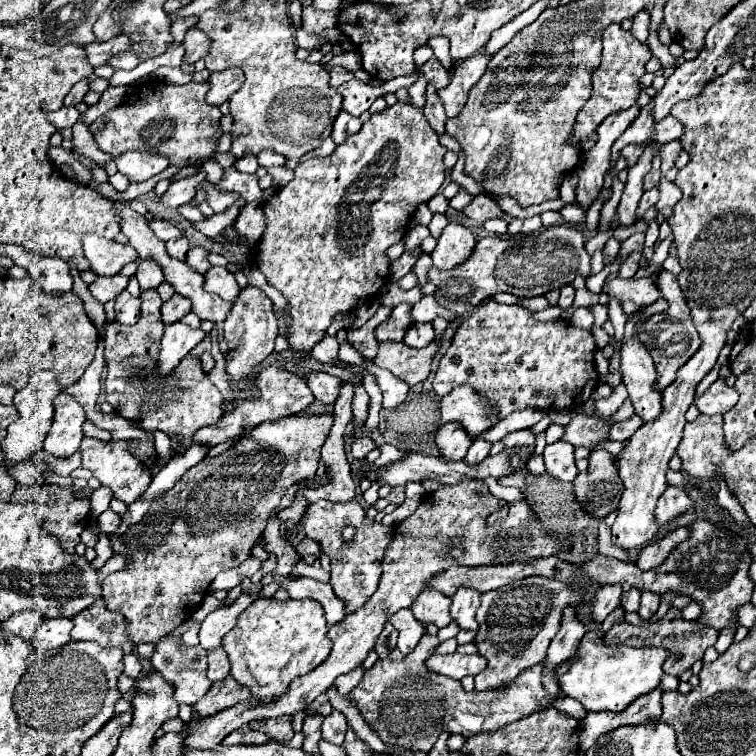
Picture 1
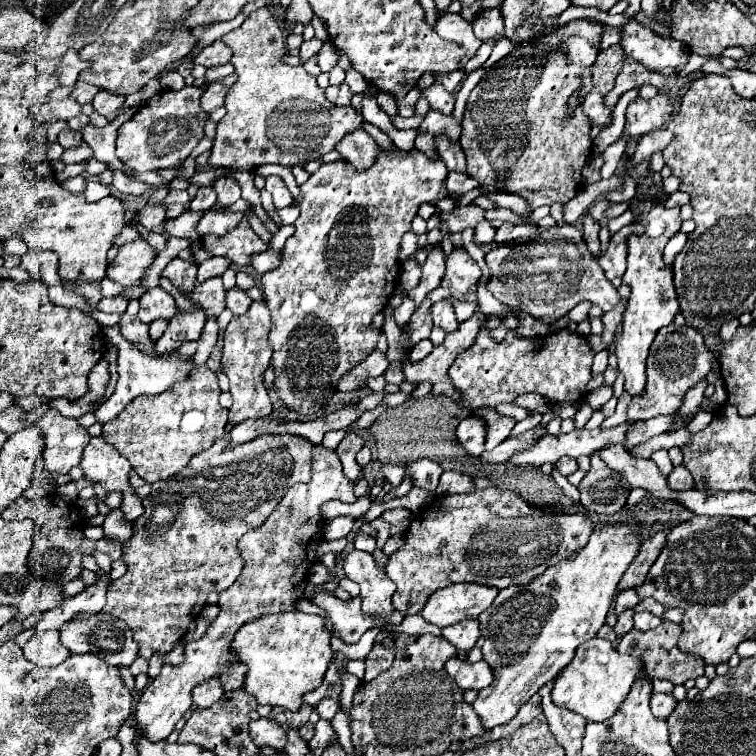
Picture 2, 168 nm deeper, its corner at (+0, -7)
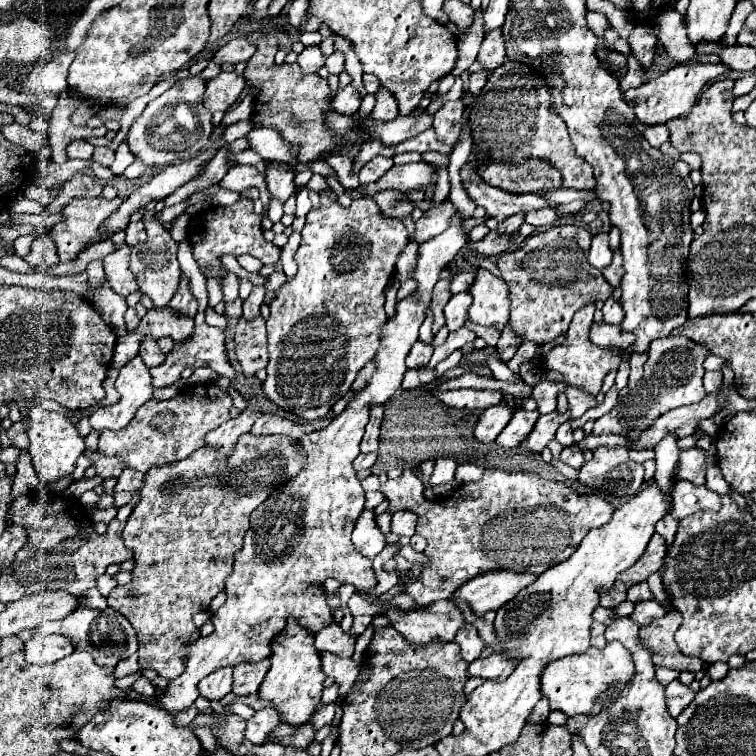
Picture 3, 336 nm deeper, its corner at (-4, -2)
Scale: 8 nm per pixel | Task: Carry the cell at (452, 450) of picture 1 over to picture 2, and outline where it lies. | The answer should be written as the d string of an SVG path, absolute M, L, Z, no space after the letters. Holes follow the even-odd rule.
M472 415L468 419L464 419L458 429L456 429L456 435L458 435L458 441L460 445L474 457L482 455L484 451L484 441L486 441L486 423L484 419Z

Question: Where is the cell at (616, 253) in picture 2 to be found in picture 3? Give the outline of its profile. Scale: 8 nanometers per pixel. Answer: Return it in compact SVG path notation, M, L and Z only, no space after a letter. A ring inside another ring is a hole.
M614 250L614 258L612 258L612 262L602 270L602 274L604 274L604 278L606 278L612 286L618 286L618 284L620 284L620 278L622 278L622 274L624 274L620 250Z

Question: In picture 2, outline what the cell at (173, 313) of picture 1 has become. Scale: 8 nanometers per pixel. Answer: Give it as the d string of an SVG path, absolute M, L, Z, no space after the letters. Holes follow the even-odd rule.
M176 315L164 333L164 355L178 351L184 341L198 341L204 323L206 315Z

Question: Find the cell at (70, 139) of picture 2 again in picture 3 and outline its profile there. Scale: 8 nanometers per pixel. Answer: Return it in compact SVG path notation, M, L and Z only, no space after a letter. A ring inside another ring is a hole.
M72 140L68 144L68 156L70 158L82 158L82 160L90 160L94 152L94 146L86 140Z

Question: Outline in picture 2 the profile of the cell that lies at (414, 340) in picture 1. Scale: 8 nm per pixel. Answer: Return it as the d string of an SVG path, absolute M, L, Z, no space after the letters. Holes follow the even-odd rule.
M424 339L424 341L420 341L420 343L416 343L414 347L412 347L412 351L410 351L410 355L408 355L408 359L412 361L412 363L418 363L418 361L422 361L430 351L432 351L432 341L430 339Z

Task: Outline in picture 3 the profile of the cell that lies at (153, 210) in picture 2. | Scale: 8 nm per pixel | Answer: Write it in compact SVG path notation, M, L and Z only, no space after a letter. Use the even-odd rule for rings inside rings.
M138 220L128 226L126 230L126 246L134 246L146 240L146 220Z

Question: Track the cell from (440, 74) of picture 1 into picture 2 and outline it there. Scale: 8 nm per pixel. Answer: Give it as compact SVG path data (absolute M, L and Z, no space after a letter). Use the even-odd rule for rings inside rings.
M434 83L430 89L422 91L422 95L428 99L430 107L444 113L444 115L452 115L454 111L454 95L448 93L440 83Z

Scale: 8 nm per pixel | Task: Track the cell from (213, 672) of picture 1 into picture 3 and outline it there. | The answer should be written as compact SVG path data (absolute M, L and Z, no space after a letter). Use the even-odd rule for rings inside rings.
M256 662L256 664L240 664L234 668L234 684L232 684L232 692L238 696L248 696L248 694L256 694L260 682L264 680L266 672L270 668L270 662Z

